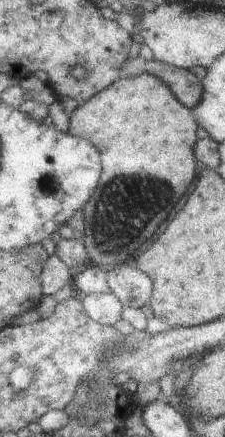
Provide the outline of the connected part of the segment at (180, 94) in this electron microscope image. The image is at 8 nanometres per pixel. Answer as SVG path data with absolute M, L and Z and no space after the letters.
M137 57L122 67L123 76L140 76L142 73L154 74L169 85L174 96L190 110L194 111L203 101L205 87L192 71L164 66L157 60L144 61Z

